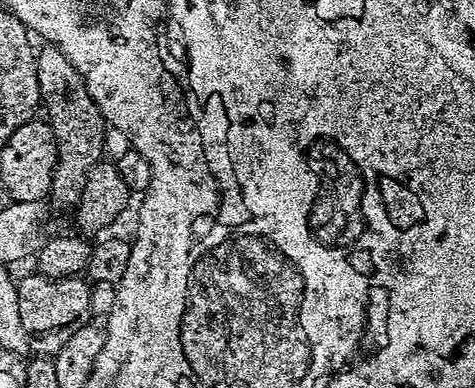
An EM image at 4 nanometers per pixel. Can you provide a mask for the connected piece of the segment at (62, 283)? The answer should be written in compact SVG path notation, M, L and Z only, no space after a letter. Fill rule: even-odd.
M41 274L26 276L17 281L20 318L29 330L33 343L38 344L43 353L57 354L80 326L91 323L91 285L81 275L61 276L53 280ZM83 280L83 281L82 281ZM86 284L87 285L86 285Z

